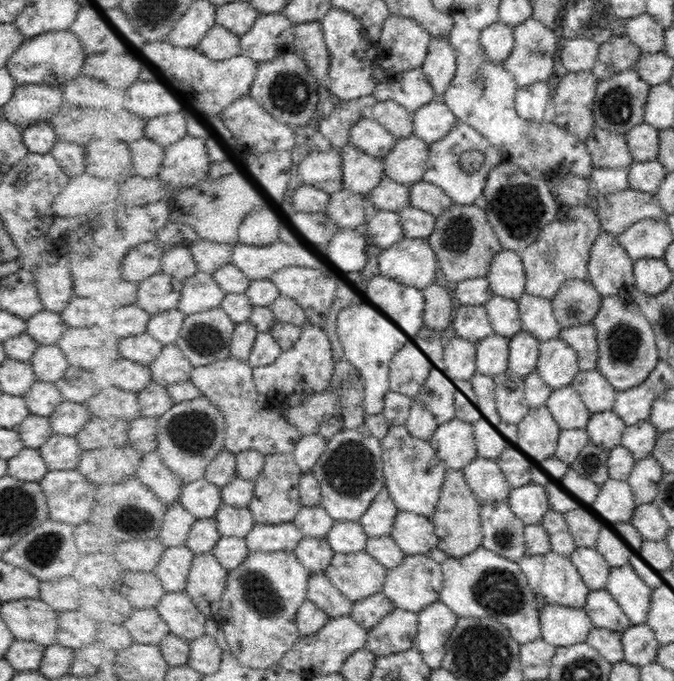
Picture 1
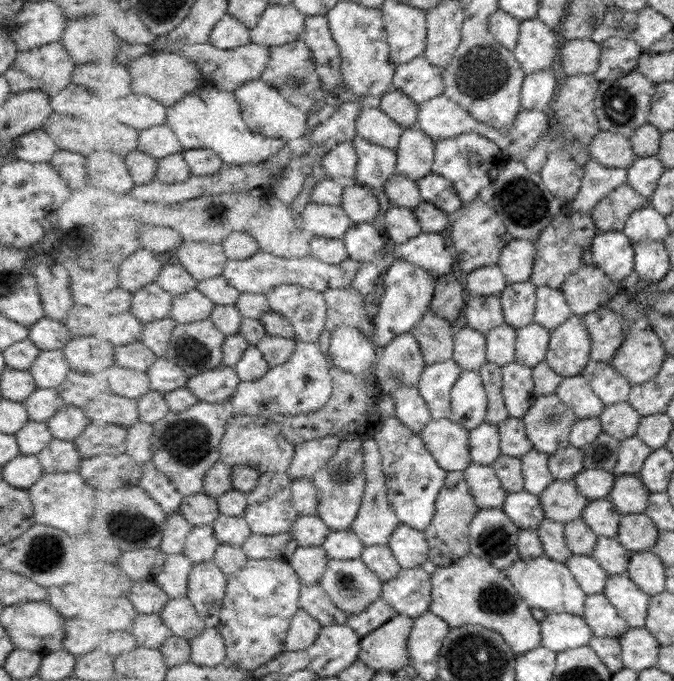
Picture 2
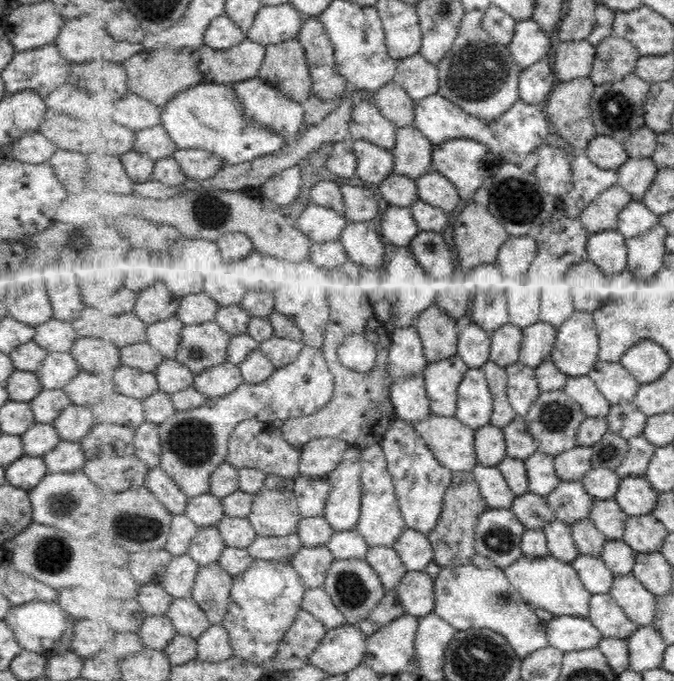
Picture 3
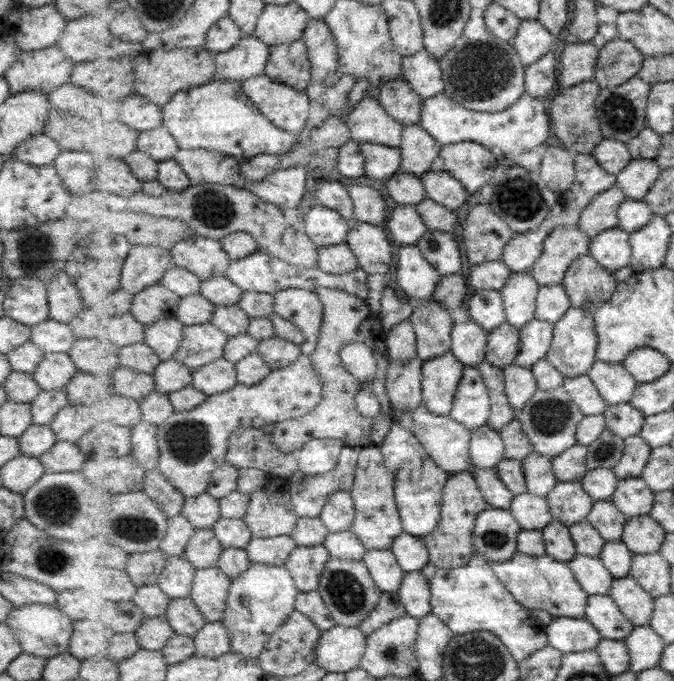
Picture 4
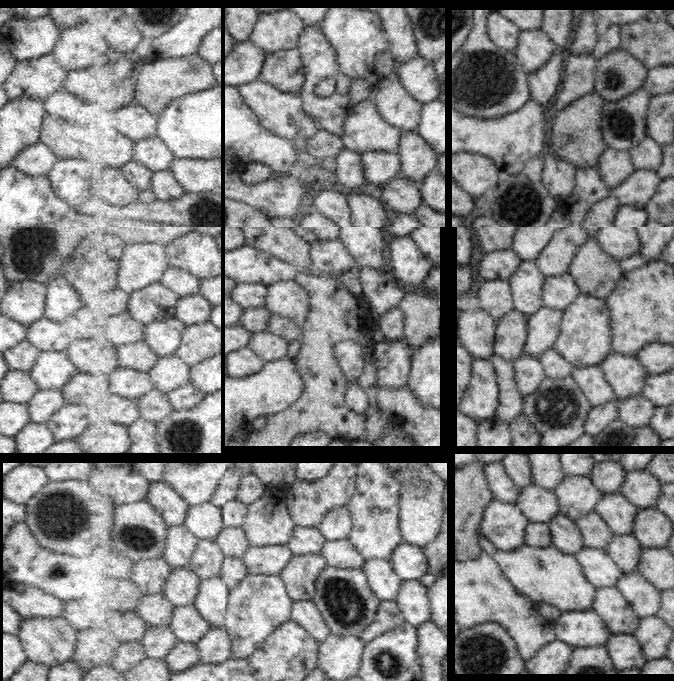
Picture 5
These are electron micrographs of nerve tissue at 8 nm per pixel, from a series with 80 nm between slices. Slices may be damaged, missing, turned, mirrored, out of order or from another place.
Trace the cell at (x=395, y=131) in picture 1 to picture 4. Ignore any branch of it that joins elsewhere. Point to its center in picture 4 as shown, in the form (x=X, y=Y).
(x=397, y=97)

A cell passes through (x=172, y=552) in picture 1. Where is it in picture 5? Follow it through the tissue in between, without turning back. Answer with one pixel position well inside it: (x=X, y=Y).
(x=183, y=588)

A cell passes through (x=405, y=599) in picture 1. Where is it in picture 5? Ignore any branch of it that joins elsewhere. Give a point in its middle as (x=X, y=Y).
(x=413, y=598)

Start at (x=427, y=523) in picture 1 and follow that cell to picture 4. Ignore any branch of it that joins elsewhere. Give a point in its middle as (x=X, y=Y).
(x=413, y=554)

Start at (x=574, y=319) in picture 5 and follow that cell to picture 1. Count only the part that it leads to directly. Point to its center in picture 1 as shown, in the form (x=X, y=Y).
(x=558, y=364)

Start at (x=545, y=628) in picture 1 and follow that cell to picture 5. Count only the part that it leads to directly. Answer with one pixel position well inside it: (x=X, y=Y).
(x=579, y=629)

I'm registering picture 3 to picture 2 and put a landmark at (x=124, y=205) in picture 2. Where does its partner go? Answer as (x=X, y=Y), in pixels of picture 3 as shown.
(x=120, y=205)

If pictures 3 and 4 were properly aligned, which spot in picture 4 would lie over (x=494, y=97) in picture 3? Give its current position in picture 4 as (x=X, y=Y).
(x=498, y=97)

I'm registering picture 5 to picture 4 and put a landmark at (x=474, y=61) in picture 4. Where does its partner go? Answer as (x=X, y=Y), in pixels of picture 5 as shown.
(x=476, y=71)

